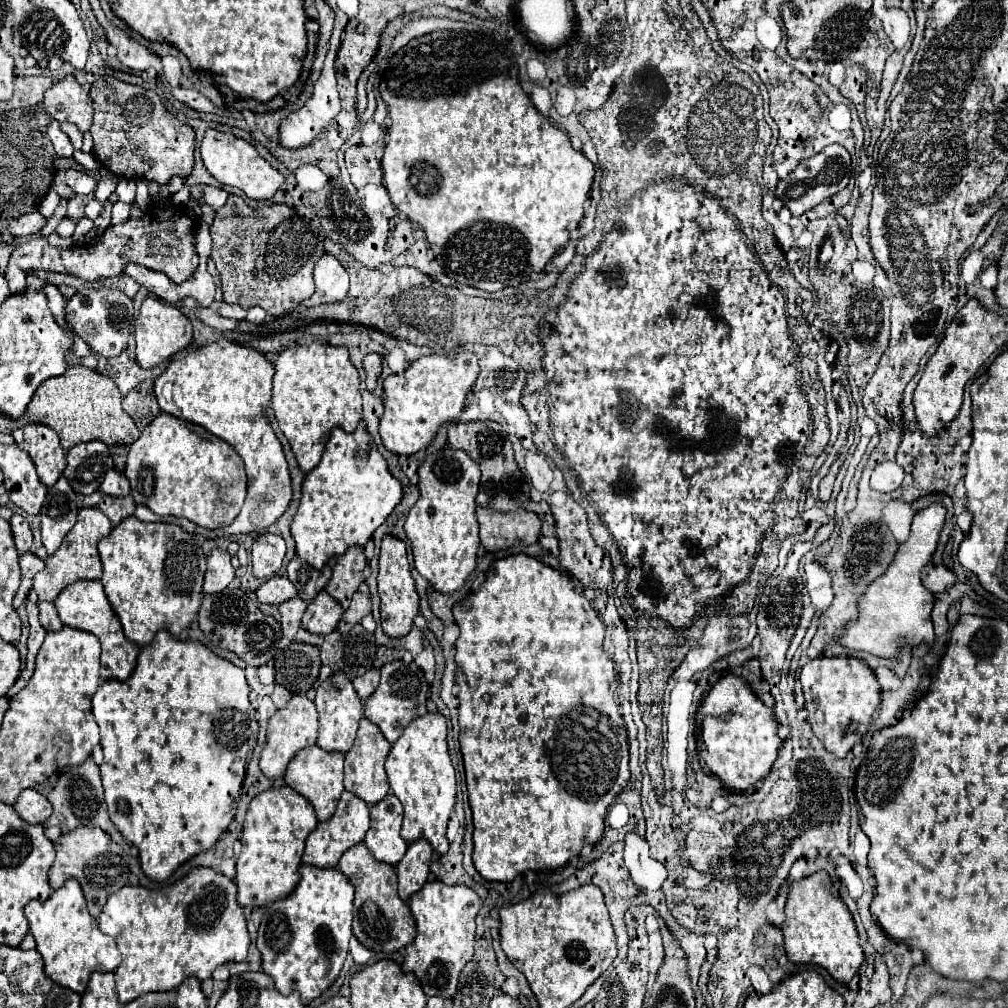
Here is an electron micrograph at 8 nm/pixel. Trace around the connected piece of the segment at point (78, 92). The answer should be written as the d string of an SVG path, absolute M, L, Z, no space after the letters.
M66 75L46 91L44 107L56 121L70 121L82 133L92 125L92 99L74 75Z

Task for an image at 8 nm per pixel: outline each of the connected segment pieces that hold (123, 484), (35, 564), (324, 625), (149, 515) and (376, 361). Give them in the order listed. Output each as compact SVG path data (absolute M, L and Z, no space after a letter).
M108 469L104 481L102 481L102 493L106 495L112 495L112 497L124 497L130 493L130 485L128 485L128 479L116 471L116 469Z
M28 551L28 553L20 555L20 569L22 569L22 583L20 583L18 591L16 591L14 607L20 607L26 601L26 595L28 595L28 591L32 587L32 579L34 579L34 575L38 571L44 569L44 561L38 555L34 555L34 553Z
M320 591L306 607L306 613L302 617L302 627L308 629L310 633L328 635L330 631L336 629L338 621L342 619L342 613L344 609L338 605L338 601L330 599L326 591Z
M136 505L134 515L136 515L140 521L170 521L170 519L166 519L166 515L154 515L146 505Z
M372 353L372 355L366 355L364 357L364 371L366 371L366 389L368 391L374 391L376 389L376 383L378 383L378 377L382 373L382 357Z

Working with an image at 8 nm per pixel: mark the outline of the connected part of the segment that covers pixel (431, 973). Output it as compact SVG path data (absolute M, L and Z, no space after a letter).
M438 879L424 883L408 901L416 919L416 939L406 945L406 957L402 969L414 973L428 997L442 995L452 997L456 993L458 975L468 959L474 955L474 919L480 911L480 897L468 885L446 885Z

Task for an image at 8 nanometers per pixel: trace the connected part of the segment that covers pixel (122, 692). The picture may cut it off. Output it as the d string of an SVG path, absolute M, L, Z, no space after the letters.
M158 631L158 635L152 639L152 643L148 643L140 649L138 665L136 665L134 673L126 681L118 681L118 679L104 681L98 687L96 695L92 697L92 713L100 725L100 743L102 743L102 751L104 751L104 761L100 765L100 776L102 785L104 785L108 813L110 813L112 823L124 835L124 839L128 839L130 843L134 843L138 847L140 865L150 879L164 881L184 861L210 849L218 841L218 837L228 829L230 821L234 819L238 799L240 799L240 787L242 787L246 765L250 759L250 743L254 749L256 737L258 737L258 723L254 719L254 709L250 705L248 693L250 693L250 687L248 687L244 671L240 667L236 667L234 663L230 663L224 657L218 657L200 641L180 641L174 635L170 635L168 631Z

